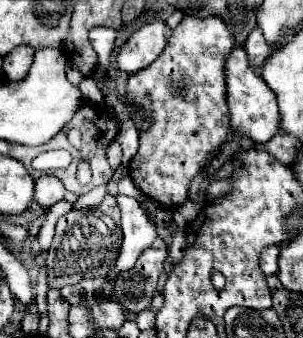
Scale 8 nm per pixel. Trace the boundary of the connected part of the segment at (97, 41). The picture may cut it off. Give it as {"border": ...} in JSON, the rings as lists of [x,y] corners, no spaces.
{"border":[[[94,27],[90,31],[90,43],[92,47],[98,51],[98,63],[100,67],[94,71],[96,77],[106,75],[106,65],[110,61],[110,55],[114,51],[114,39],[116,39],[116,31],[110,27]]]}

